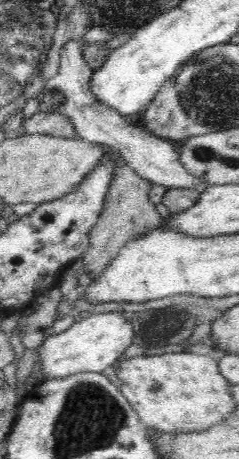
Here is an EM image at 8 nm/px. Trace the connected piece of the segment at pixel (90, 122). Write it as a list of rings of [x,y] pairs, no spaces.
[[[81,40],[67,41],[59,51],[59,70],[50,78],[38,97],[39,108],[46,113],[64,114],[73,122],[77,139],[105,146],[117,158],[123,159],[141,178],[153,185],[167,189],[207,188],[206,180],[200,180],[181,165],[179,152],[173,144],[147,131],[143,126],[134,126],[114,108],[98,101],[89,88],[92,68],[83,57]]]

